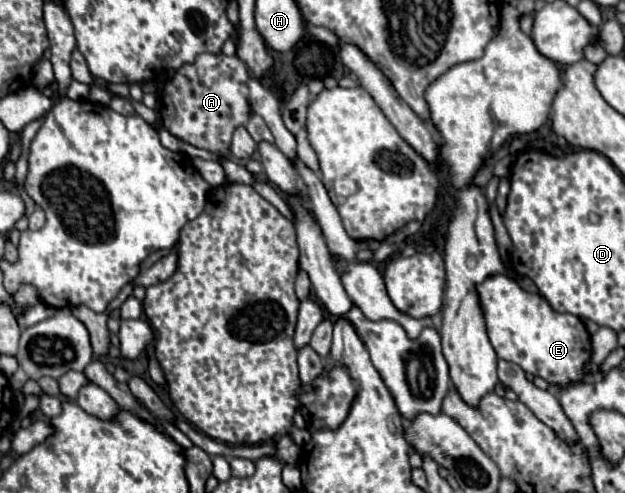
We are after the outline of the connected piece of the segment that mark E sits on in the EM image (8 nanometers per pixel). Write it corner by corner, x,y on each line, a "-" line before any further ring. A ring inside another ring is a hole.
504,274
486,278
486,282
478,286
478,294
486,316
488,338
498,358
514,362
524,372
540,376
558,388
584,378
584,368
592,356
592,344
590,334
580,318
554,312
540,294
522,290

